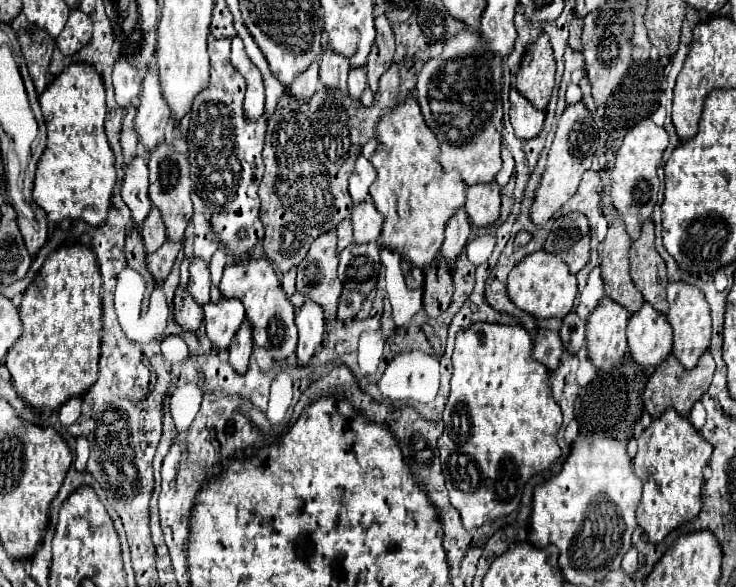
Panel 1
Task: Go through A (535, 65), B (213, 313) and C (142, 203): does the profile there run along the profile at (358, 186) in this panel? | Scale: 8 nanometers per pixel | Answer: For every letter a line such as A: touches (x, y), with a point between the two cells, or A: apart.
A: apart
B: apart
C: apart

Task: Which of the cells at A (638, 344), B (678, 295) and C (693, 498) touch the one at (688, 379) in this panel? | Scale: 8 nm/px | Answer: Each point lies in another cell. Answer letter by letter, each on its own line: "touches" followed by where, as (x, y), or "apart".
A: touches (661, 362)
B: touches (682, 364)
C: touches (673, 409)

